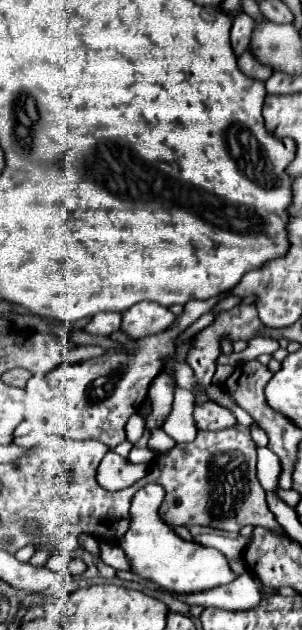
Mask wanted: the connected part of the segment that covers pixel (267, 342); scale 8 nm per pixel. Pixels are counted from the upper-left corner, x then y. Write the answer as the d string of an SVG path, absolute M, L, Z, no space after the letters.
M257 336L249 341L248 348L239 353L232 353L232 356L220 356L218 364L240 364L246 360L254 360L262 354L273 354L279 348L279 342L271 337Z

